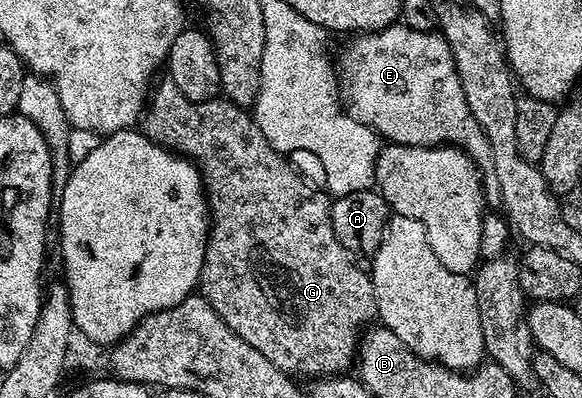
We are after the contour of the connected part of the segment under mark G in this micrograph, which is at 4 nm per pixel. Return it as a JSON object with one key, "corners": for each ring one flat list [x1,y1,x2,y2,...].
{"corners":[[169,81,158,87,159,84,150,92,141,130,168,151,191,160,203,179,203,193,207,196,207,248,198,294,209,301,221,321,241,341,269,357,277,369,296,376,308,375,311,381,342,376,346,372,343,370,356,362,361,332,372,322,371,318,376,318,377,312,370,274,355,264,358,262,337,241,337,233,333,233,332,200,328,192,314,191,291,168,287,160,290,158,265,141,261,129,244,108,222,97,189,101]]}

